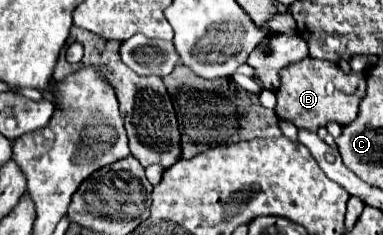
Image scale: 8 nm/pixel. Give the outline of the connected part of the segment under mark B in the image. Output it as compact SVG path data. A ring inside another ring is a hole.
M307 57L283 69L281 81L283 85L277 93L275 113L285 121L291 121L297 129L307 129L313 133L325 127L329 121L347 125L347 121L351 121L359 111L359 97L363 97L365 93L365 73L355 73L355 71L345 73L337 63L321 61L313 57Z

